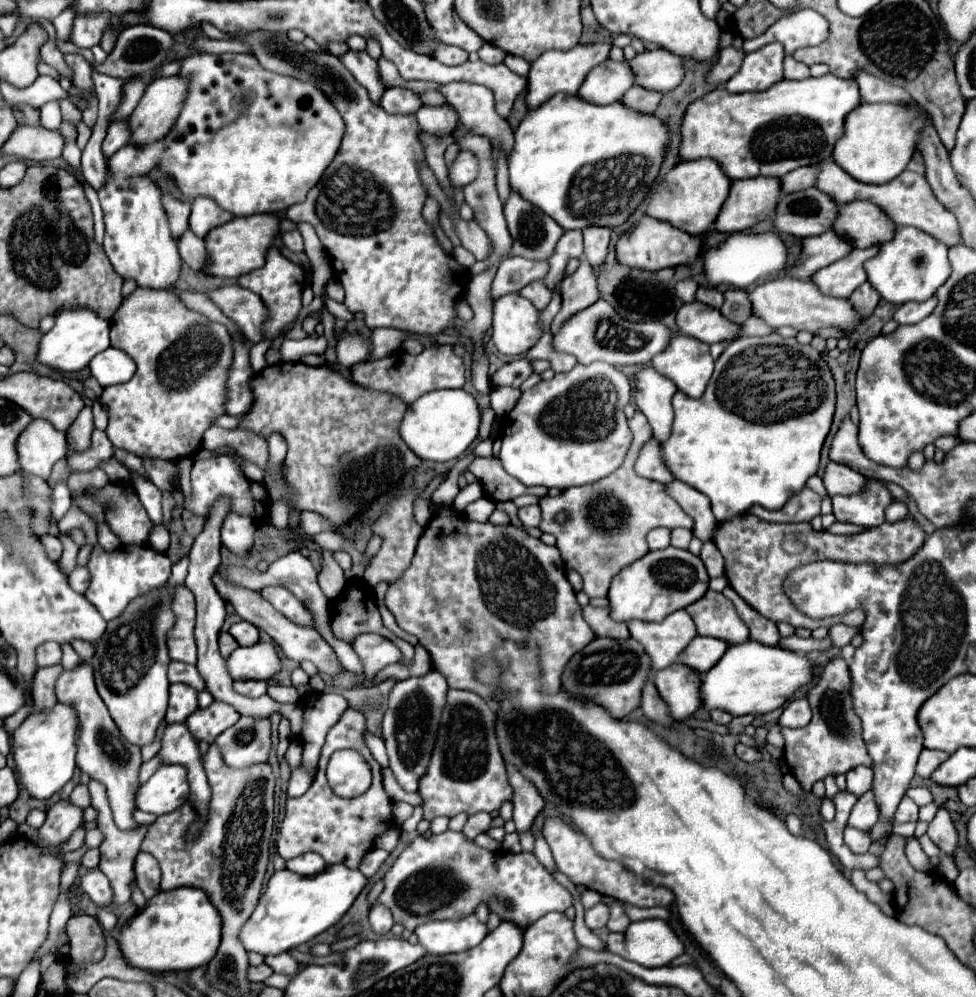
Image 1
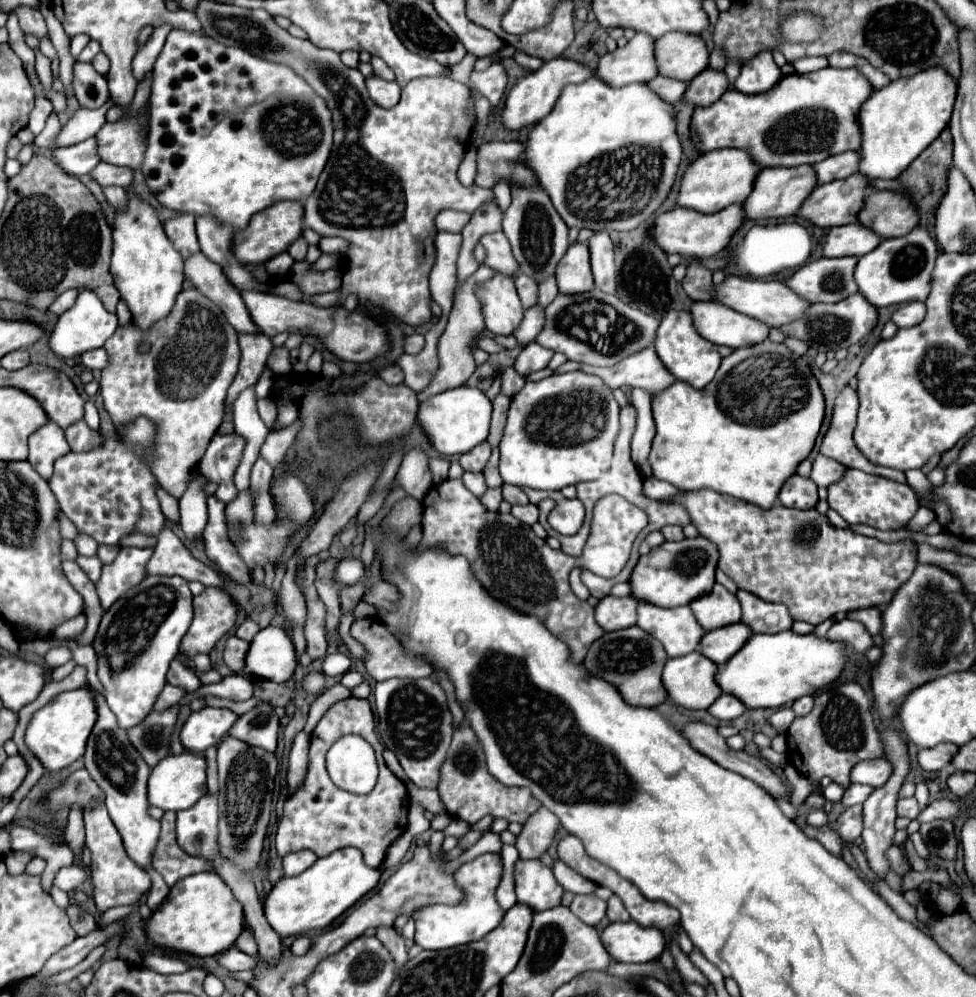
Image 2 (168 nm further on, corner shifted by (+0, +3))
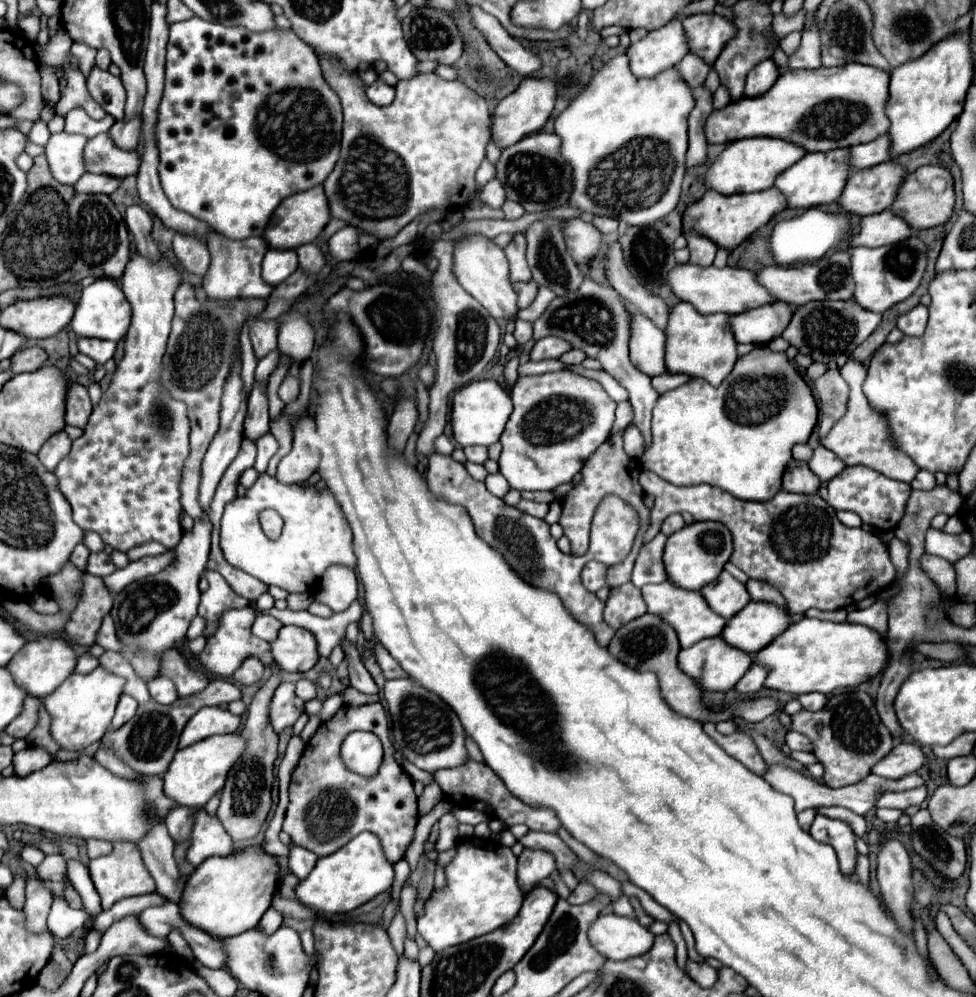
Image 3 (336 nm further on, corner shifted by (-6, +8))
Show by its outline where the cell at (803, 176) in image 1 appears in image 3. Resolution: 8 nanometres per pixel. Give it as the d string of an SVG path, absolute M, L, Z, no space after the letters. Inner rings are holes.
M878 136L876 140L868 144L858 144L856 148L850 148L850 164L852 170L864 170L882 162L890 160L890 136Z

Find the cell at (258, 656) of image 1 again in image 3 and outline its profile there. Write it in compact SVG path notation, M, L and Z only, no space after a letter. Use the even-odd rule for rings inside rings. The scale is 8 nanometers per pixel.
M284 626L270 646L284 672L308 672L320 658L314 634L298 626Z

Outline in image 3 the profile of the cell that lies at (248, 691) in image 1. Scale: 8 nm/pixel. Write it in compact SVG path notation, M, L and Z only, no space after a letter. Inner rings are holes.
M110 650L104 652L100 656L100 664L106 670L110 670L112 674L118 674L118 676L126 678L124 692L138 700L138 714L132 720L128 720L122 728L108 730L104 734L104 738L102 738L102 744L106 748L112 748L112 752L116 752L116 756L120 756L120 760L124 760L124 764L128 764L134 772L140 772L140 774L156 774L158 776L158 774L166 772L166 768L170 766L170 762L172 762L172 758L174 758L174 754L178 750L178 736L180 736L182 728L186 726L186 720L192 718L200 708L230 704L234 700L240 700L240 696L242 696L240 688L234 682L224 680L224 678L216 678L200 694L178 698L174 704L164 706L164 704L158 704L158 702L154 702L150 698L144 680L140 680L136 676L134 668L118 652L110 652Z

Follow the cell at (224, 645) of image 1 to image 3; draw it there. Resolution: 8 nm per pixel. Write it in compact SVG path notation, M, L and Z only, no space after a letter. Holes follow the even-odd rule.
M248 658L236 672L234 672L234 684L238 686L250 686L256 684L264 674L264 664L256 658Z

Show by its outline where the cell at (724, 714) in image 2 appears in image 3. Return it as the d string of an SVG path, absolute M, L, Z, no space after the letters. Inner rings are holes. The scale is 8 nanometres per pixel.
M754 662L752 668L748 668L748 672L746 672L746 674L742 676L742 680L736 684L736 690L738 690L740 694L754 694L754 692L758 692L758 690L762 688L766 676L768 676L768 670L766 670L762 664Z

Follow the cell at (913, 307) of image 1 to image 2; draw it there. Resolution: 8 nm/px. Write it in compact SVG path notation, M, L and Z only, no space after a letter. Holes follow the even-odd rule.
M912 301L912 303L906 303L902 305L894 315L892 315L892 321L898 325L898 327L914 327L918 325L926 315L926 305L920 303L920 301Z

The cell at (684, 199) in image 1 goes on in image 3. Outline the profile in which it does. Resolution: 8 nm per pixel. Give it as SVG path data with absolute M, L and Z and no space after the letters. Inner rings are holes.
M768 136L742 138L726 146L726 150L714 160L706 172L706 186L720 194L740 194L740 192L758 192L774 186L774 180L780 172L796 164L804 156L800 144L788 144L784 140L772 140Z

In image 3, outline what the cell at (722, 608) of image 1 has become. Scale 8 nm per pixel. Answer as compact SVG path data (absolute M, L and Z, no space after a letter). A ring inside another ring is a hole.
M724 570L712 584L706 584L700 592L708 600L710 608L724 618L732 618L750 602L746 586Z

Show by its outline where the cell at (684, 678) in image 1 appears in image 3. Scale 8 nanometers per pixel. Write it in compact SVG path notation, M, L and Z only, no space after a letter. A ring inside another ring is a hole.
M714 636L710 640L700 640L698 644L692 644L690 648L680 650L678 662L680 662L680 668L688 676L700 680L704 690L708 690L708 692L726 692L726 690L732 690L738 684L738 680L746 674L746 670L752 664L752 656L748 652L738 650L738 648L730 646L728 642L724 642L722 636Z

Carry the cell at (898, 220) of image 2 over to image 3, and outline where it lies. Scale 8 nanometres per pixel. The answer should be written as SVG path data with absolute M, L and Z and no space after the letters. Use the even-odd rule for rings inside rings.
M920 166L916 172L908 174L908 178L904 180L904 184L898 190L898 196L894 200L894 204L890 206L890 210L908 220L908 224L916 230L922 228L934 228L940 224L946 224L952 218L952 208L954 208L954 178L950 174L948 168L942 166Z

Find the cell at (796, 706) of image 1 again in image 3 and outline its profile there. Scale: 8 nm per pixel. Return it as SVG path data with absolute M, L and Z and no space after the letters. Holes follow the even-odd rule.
M812 692L812 694L802 694L802 696L798 696L798 700L800 700L800 704L802 704L804 710L816 712L816 710L824 708L824 704L828 702L828 696L824 696L824 694L820 694L820 692Z

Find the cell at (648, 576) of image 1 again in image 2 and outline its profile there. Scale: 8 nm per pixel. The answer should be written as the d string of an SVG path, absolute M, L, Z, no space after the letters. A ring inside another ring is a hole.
M704 537L682 539L676 543L664 543L662 547L652 549L648 555L642 555L638 565L630 575L630 595L636 601L646 601L658 607L672 607L670 603L684 603L698 599L702 593L708 593L714 585L718 551L716 545Z

